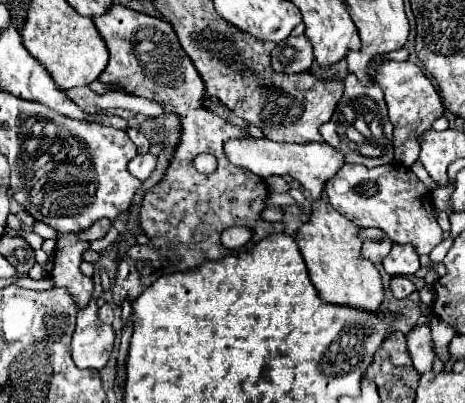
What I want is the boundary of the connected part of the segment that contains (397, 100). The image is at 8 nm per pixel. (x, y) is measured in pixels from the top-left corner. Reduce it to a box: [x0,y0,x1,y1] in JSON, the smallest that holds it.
[376,61,444,167]

